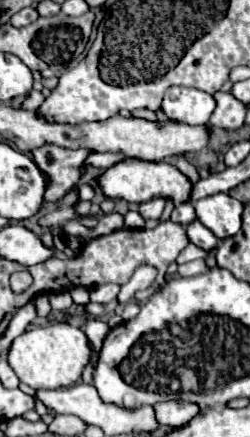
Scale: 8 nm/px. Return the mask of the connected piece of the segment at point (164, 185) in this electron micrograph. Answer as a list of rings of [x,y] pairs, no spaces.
[[[132,157],[110,165],[102,175],[96,177],[96,183],[106,197],[124,199],[132,203],[144,203],[154,197],[166,197],[166,199],[174,199],[176,203],[182,203],[182,201],[188,201],[190,189],[192,189],[186,175],[182,175],[174,165],[166,161],[140,161]]]

